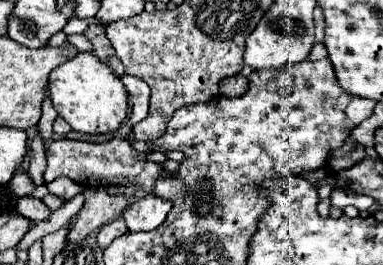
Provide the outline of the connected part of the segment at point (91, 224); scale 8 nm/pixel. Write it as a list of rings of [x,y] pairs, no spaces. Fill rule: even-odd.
[[[85,188],[85,204],[81,212],[73,218],[69,234],[67,234],[67,246],[77,244],[85,240],[87,236],[101,230],[105,224],[121,216],[125,210],[125,198],[123,196],[109,196],[103,188],[89,190]]]

